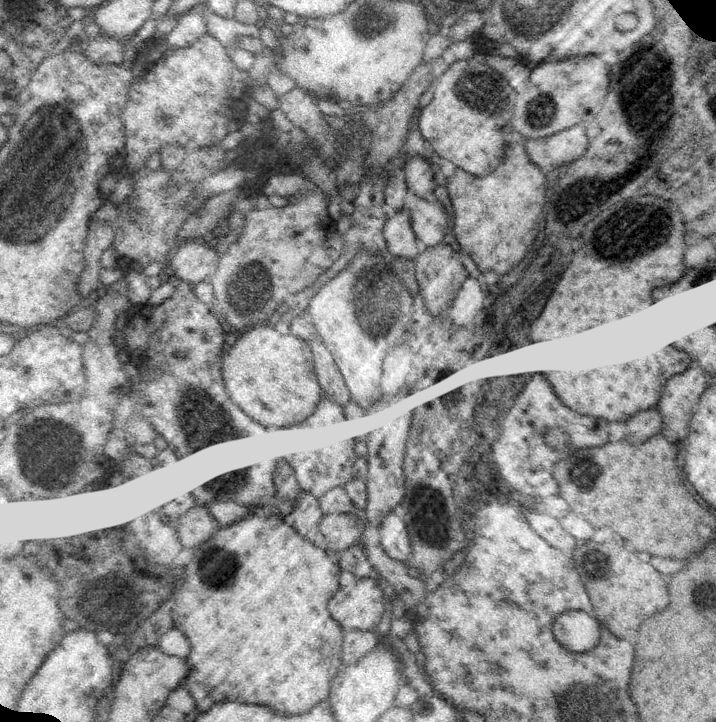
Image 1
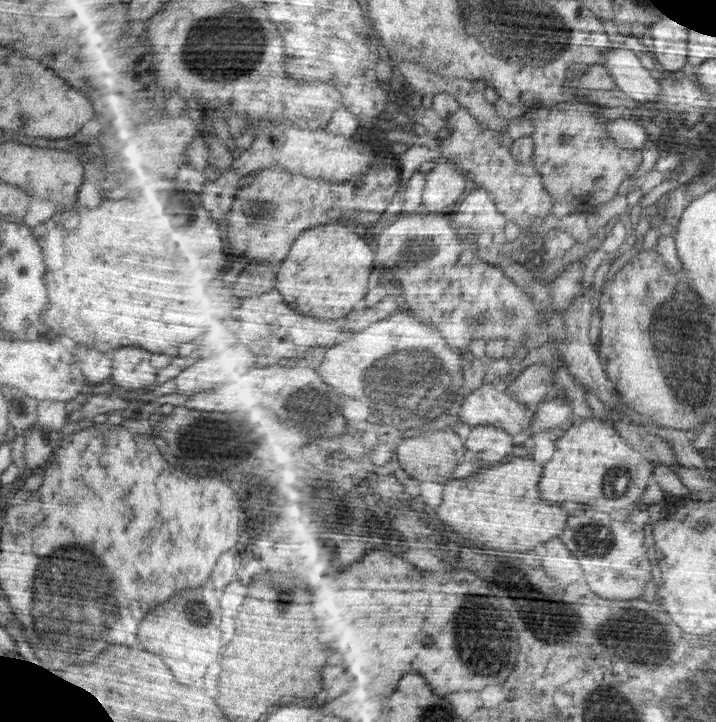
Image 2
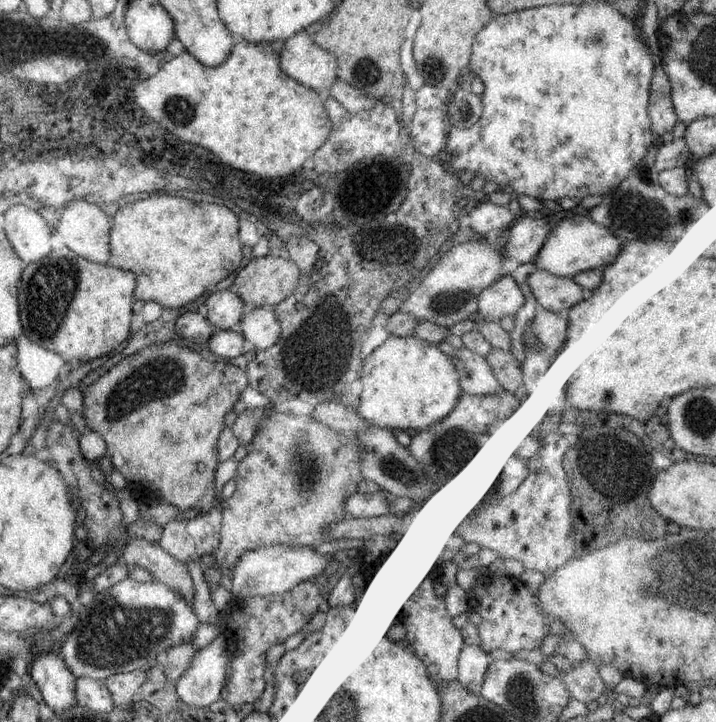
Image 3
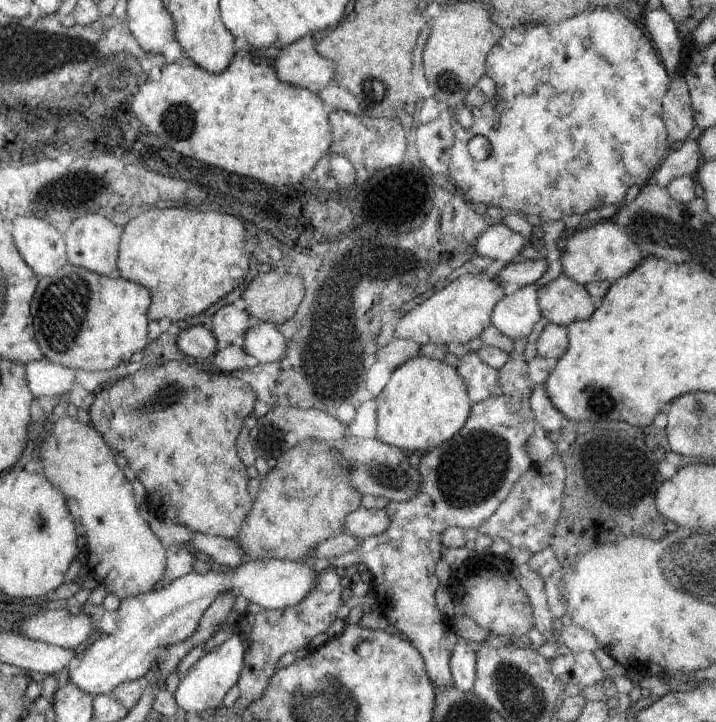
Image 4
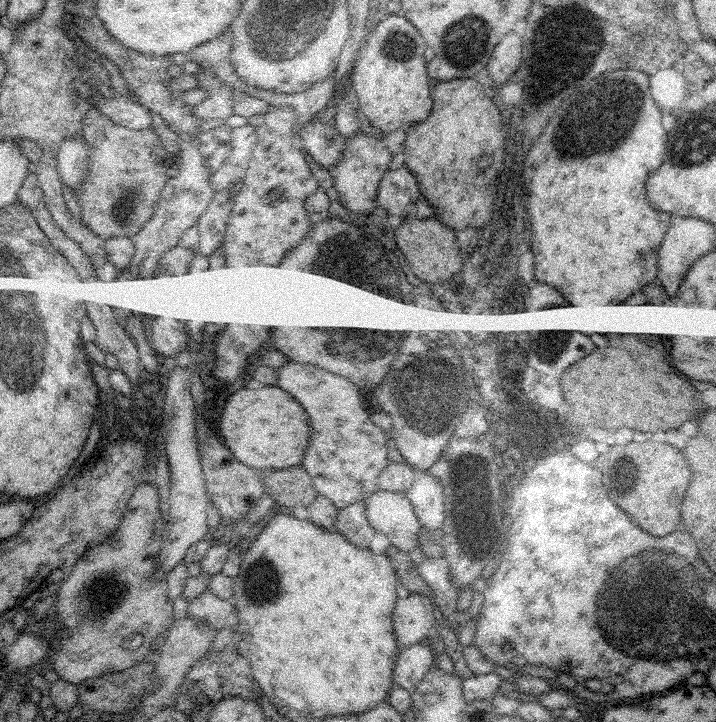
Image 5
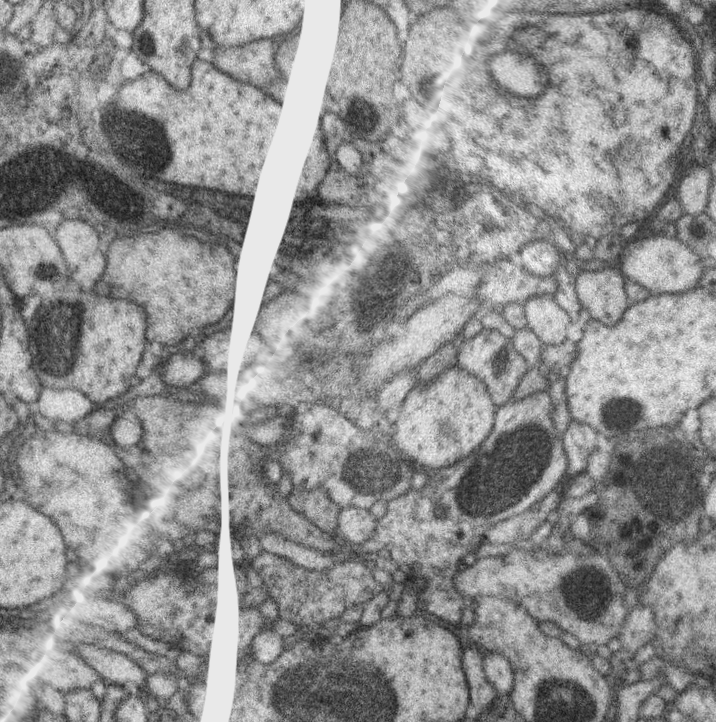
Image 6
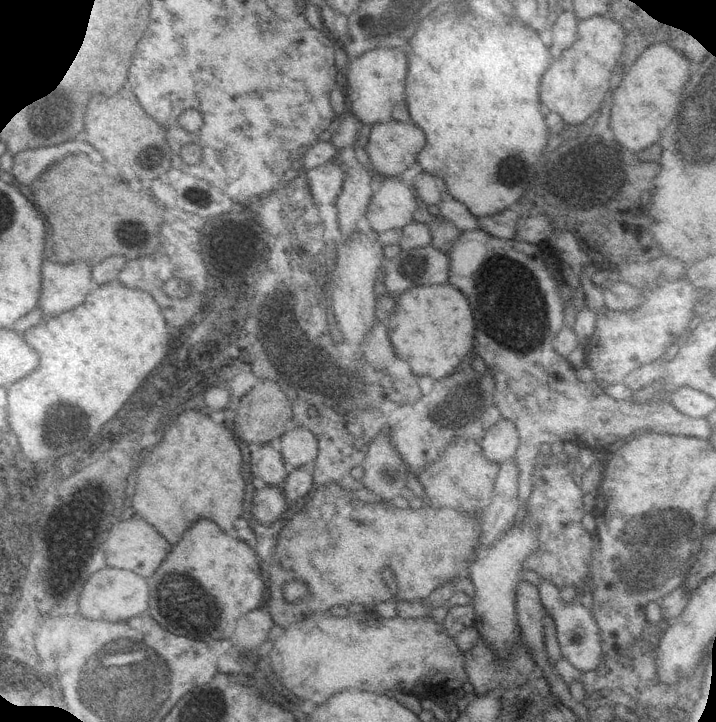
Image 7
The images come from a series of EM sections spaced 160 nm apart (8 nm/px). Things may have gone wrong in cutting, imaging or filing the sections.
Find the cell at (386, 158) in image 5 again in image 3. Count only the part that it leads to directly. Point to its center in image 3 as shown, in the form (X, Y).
(260, 326)

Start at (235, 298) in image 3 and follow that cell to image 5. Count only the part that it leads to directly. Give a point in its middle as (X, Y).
(396, 194)

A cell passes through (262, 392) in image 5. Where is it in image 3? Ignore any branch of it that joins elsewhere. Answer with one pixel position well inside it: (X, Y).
(407, 383)

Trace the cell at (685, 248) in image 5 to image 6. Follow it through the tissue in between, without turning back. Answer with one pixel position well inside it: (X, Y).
(257, 64)

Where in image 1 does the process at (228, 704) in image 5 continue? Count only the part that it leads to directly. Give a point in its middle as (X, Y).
(147, 677)

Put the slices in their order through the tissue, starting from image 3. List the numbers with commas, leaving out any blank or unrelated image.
3, 4, 7, 6, 1, 2, 5

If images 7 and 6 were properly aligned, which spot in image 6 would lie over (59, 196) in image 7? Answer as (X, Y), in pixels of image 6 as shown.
(359, 22)

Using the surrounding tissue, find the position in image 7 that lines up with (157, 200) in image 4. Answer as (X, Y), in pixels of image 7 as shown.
(124, 469)

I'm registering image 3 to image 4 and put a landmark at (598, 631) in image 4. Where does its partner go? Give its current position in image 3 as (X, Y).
(613, 644)

